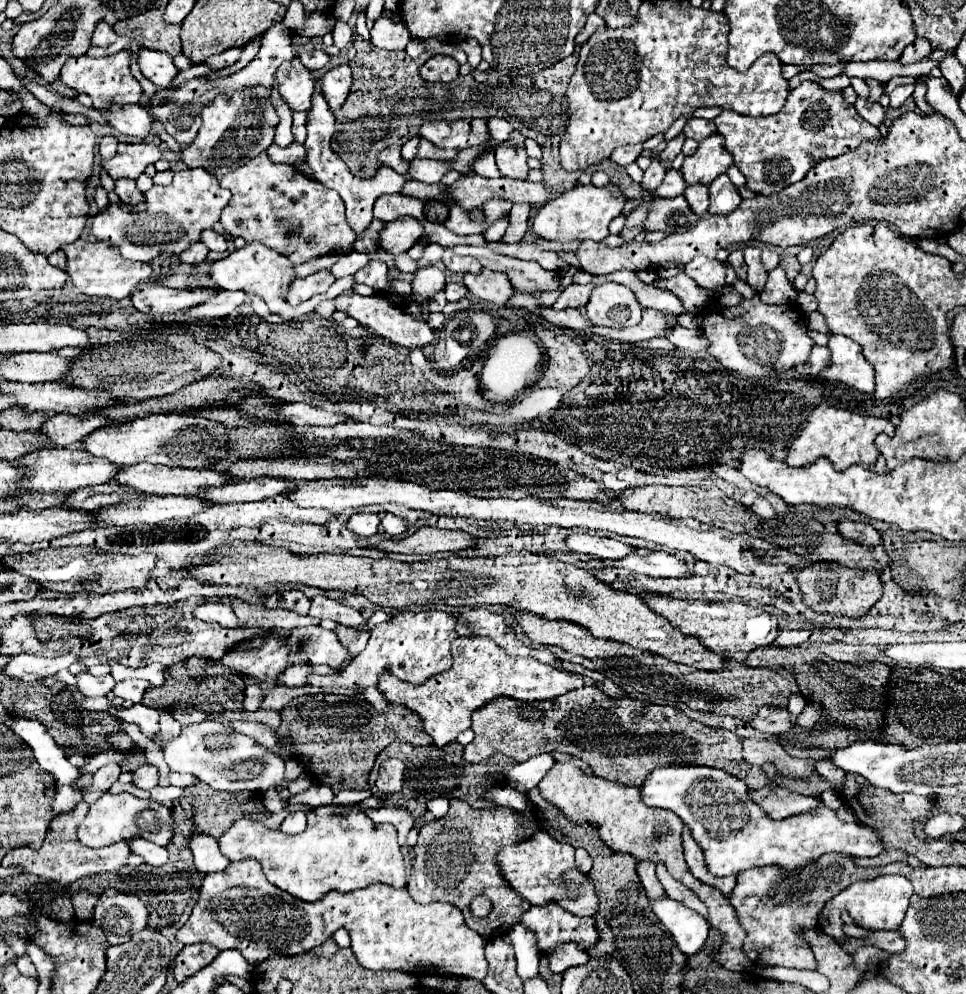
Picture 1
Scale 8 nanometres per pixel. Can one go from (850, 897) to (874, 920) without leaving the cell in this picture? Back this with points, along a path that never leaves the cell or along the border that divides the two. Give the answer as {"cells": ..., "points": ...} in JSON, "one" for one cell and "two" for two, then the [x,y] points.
{"cells":"one","points":[[869,902]]}

